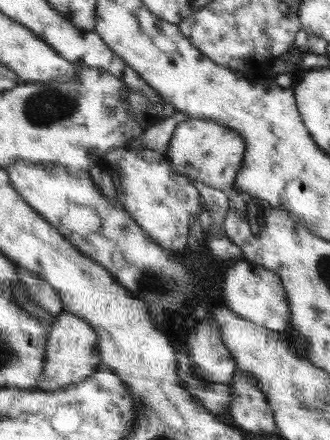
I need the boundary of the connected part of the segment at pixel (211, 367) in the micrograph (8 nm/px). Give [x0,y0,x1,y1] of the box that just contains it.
[187,319,237,384]

